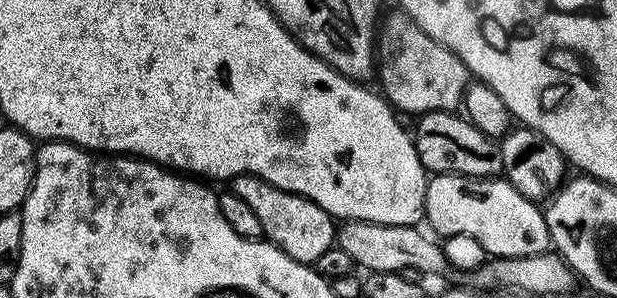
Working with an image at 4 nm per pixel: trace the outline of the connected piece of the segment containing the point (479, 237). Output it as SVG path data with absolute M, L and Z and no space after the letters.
M432 175L424 198L424 219L437 236L474 237L484 252L496 259L530 257L552 247L543 210L504 177L475 179L469 175Z

